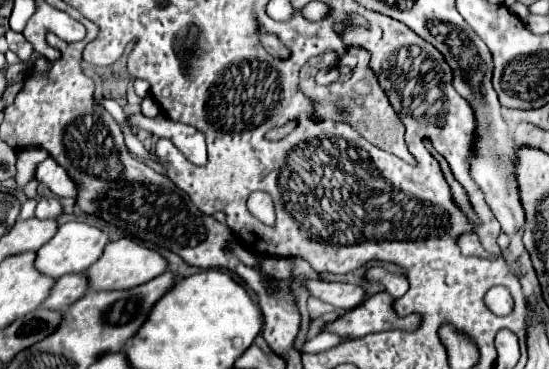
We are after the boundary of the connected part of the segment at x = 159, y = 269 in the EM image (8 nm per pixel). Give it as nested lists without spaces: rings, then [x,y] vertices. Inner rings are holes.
[[[119,239],[105,247],[101,259],[87,269],[87,277],[89,277],[89,285],[95,291],[115,291],[115,289],[131,289],[131,287],[143,285],[143,283],[155,279],[157,275],[165,273],[167,267],[169,267],[167,259],[163,255],[159,255],[157,251],[147,249],[131,239]]]

